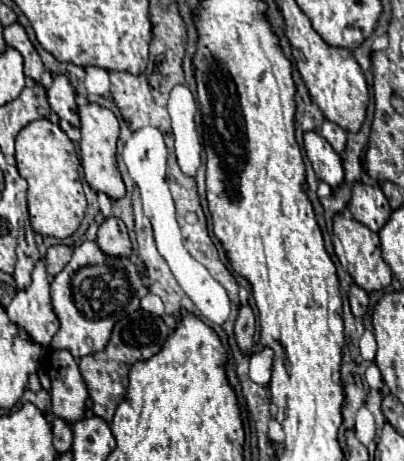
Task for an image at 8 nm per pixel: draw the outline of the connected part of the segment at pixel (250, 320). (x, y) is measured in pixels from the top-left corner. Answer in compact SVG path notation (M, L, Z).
M250 304L240 308L240 314L234 324L234 332L236 332L236 340L238 340L238 346L242 348L242 352L250 354L252 342L254 342L254 332L256 332L256 316L254 316Z

